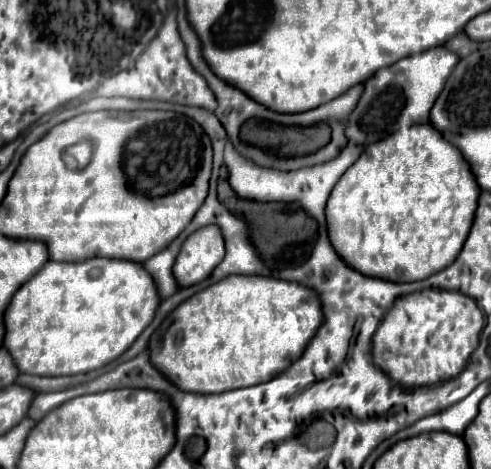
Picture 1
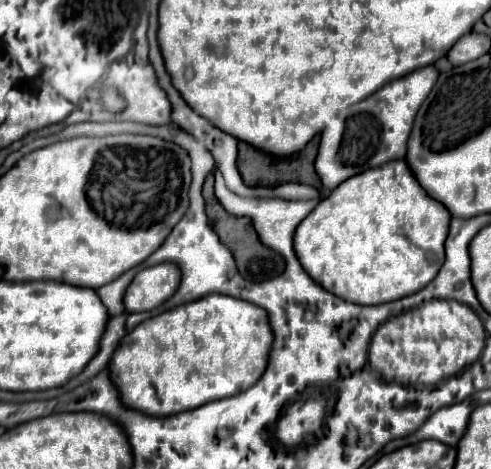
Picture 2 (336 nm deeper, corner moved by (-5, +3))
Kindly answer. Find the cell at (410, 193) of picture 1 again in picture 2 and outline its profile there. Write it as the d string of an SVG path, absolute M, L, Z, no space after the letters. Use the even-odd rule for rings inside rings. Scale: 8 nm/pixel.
M394 160L394 162L388 162L380 168L374 168L374 170L366 170L346 182L342 182L338 188L332 190L332 194L324 200L318 202L318 206L300 222L300 226L296 228L296 234L294 234L294 252L298 256L298 262L302 264L302 268L306 270L306 274L318 284L322 286L326 292L350 302L350 304L360 304L360 306L374 306L374 304L382 304L382 302L392 302L392 300L398 300L398 298L404 298L404 296L410 296L418 290L422 290L422 286L426 286L434 274L438 274L442 262L444 262L444 240L446 240L446 234L448 234L448 222L450 222L450 214L446 208L442 208L436 200L432 200L424 188L418 184L418 180L414 178L414 174L410 172L408 164L404 160Z

